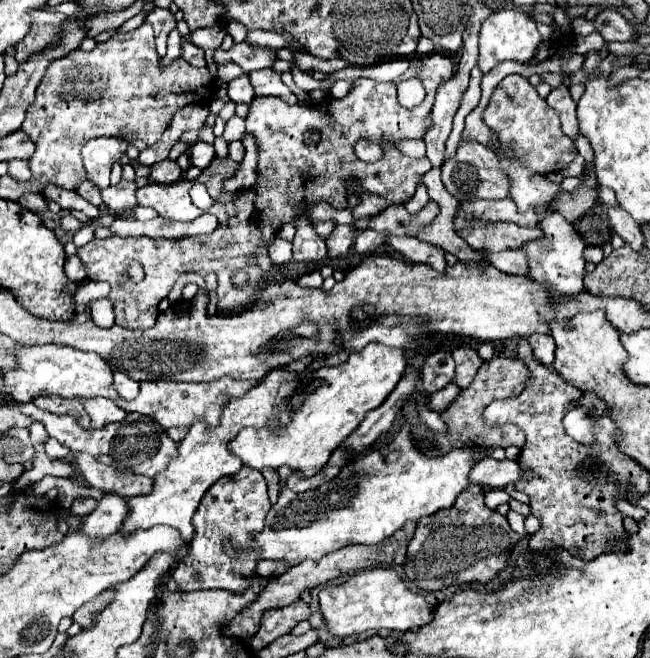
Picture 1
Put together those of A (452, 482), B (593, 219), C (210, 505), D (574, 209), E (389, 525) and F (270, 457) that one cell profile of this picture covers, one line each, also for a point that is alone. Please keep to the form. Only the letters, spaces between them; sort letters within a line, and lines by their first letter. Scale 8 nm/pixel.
A E
B
C
D
F

